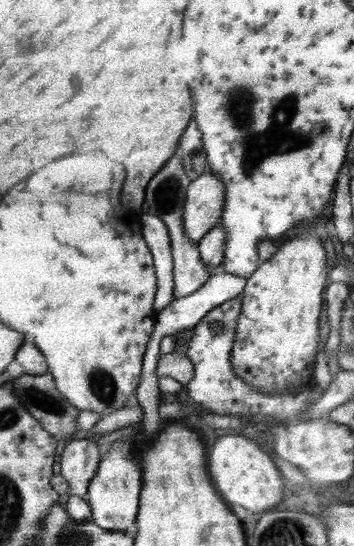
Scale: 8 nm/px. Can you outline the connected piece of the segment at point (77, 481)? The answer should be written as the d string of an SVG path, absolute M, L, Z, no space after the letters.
M88 439L69 441L60 455L60 476L68 481L70 493L87 501L88 482L97 472L100 450Z

